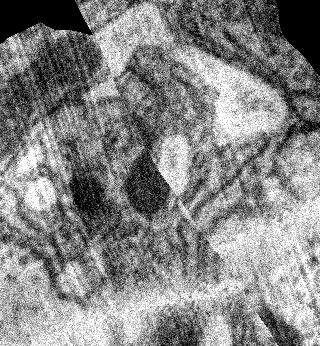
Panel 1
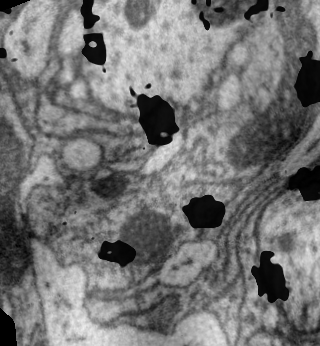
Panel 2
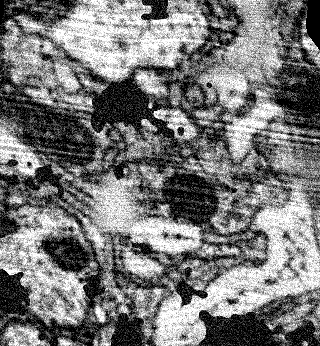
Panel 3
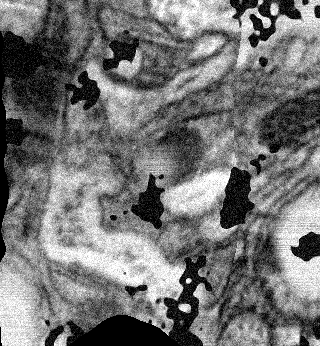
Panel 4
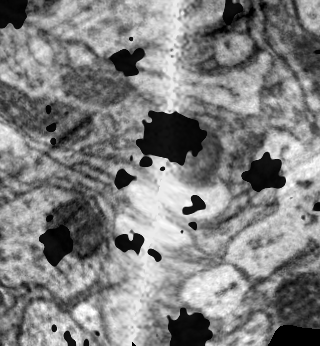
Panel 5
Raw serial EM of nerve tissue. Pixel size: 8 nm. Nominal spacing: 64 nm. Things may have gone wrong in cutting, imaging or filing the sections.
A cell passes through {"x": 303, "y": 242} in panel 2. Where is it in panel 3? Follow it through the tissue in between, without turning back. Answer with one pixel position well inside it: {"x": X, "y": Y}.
{"x": 32, "y": 257}

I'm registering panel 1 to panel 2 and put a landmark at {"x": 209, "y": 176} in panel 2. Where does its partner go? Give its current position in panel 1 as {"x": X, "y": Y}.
{"x": 152, "y": 278}

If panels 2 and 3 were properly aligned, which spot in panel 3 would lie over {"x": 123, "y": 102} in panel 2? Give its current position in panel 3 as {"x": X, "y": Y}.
{"x": 184, "y": 45}

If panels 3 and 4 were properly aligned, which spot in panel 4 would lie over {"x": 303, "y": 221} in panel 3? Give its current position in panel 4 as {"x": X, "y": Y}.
{"x": 57, "y": 183}

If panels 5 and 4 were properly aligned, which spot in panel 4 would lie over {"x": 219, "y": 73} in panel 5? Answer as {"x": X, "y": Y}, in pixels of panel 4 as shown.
{"x": 140, "y": 86}

